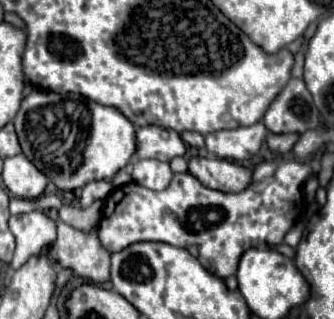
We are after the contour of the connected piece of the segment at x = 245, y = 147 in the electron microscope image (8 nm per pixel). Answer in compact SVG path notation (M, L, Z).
M259 121L249 127L209 133L209 135L205 135L205 147L209 153L213 153L221 159L243 161L243 159L253 157L259 151L265 135L267 135L267 129Z

